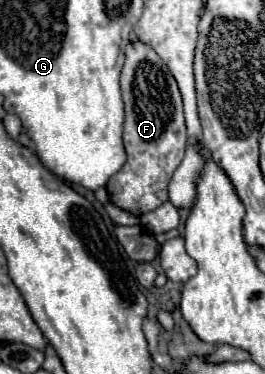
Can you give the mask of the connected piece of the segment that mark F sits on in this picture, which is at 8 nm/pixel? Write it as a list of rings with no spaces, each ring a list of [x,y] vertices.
[[[140,39],[126,45],[126,63],[120,75],[120,87],[126,105],[124,147],[128,159],[120,173],[110,177],[106,189],[116,207],[132,215],[142,215],[168,201],[168,183],[184,159],[188,135],[182,97],[168,65]]]

